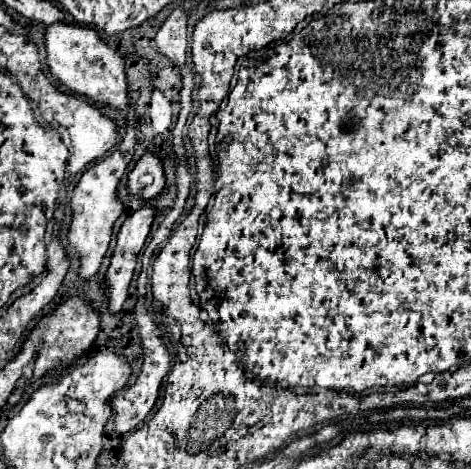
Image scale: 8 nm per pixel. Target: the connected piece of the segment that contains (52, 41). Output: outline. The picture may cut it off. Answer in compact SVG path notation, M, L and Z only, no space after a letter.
M54 22L46 26L44 32L46 40L46 62L50 74L68 90L86 96L94 104L106 104L118 112L128 112L128 98L126 98L126 74L124 74L124 60L122 56L106 46L92 28L72 26L66 22Z

